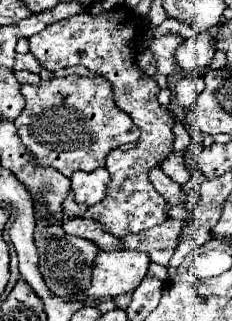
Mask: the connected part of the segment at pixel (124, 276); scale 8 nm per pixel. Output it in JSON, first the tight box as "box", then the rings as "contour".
{"box":[82,252,150,300],"contour":[[[98,252],[92,264],[90,288],[82,292],[82,300],[110,300],[132,292],[148,272],[150,258],[146,252]]]}

